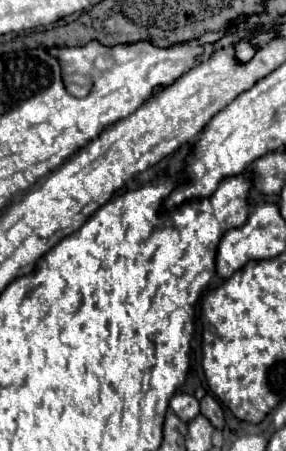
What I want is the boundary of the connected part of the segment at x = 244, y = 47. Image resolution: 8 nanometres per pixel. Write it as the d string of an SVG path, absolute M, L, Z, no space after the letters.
M246 38L240 40L238 46L236 46L236 58L238 58L240 62L248 62L252 56L254 56L254 46L250 46Z

